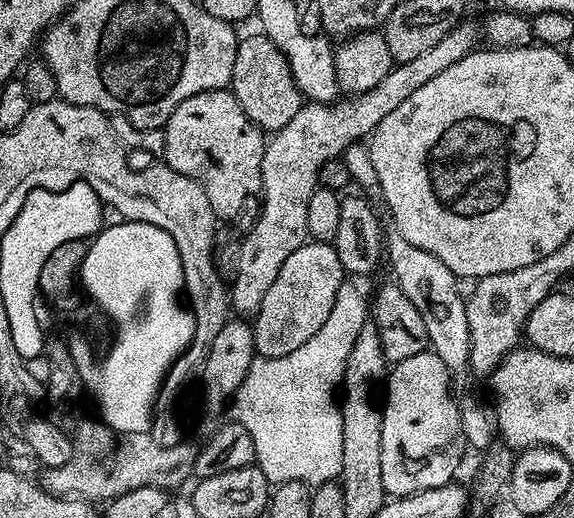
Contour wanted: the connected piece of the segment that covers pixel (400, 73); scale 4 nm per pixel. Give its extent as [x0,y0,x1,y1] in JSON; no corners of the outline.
[230,22,478,317]

